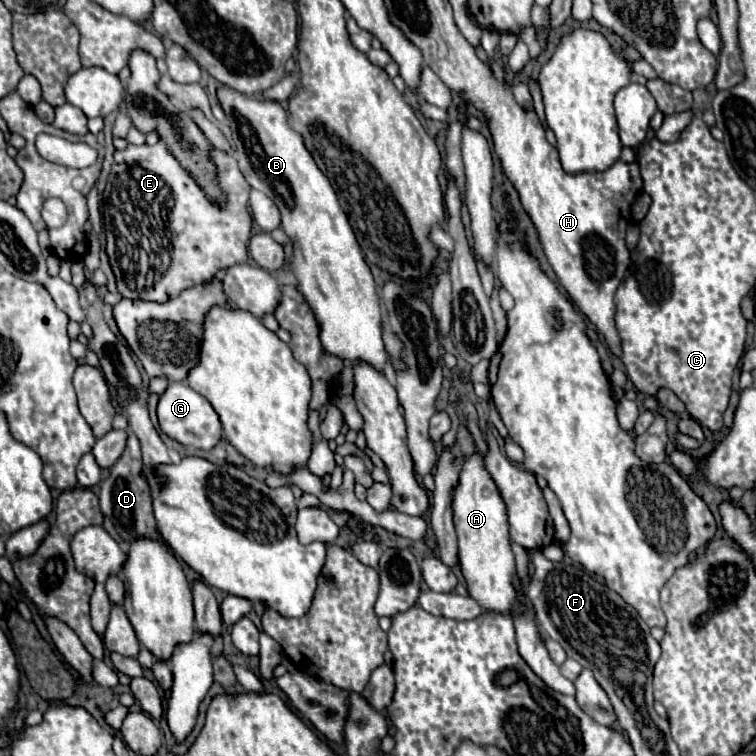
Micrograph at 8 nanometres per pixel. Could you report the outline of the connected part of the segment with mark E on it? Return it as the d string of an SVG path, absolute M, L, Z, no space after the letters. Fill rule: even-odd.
M162 140L154 146L126 146L114 154L116 164L122 164L124 168L116 168L118 172L110 174L104 190L102 214L106 254L116 276L118 292L124 298L168 302L182 290L212 278L220 268L248 260L250 184L244 180L232 156L220 150L214 150L212 156L220 168L220 186L228 194L224 208L208 204L204 192L200 192L188 172L172 160L172 154ZM144 242L154 242L150 248L150 264L146 268L140 266ZM154 254L158 254L158 264L154 262ZM160 254L168 254L168 264L164 264Z

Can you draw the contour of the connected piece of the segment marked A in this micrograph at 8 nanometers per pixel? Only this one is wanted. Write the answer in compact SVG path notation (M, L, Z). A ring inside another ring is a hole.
M472 454L460 472L460 484L454 492L454 526L458 534L458 562L462 576L466 580L470 596L482 606L496 614L508 614L516 600L516 562L510 550L508 536L508 518L504 516L504 500L496 492L496 484L488 472L484 472L482 454Z

